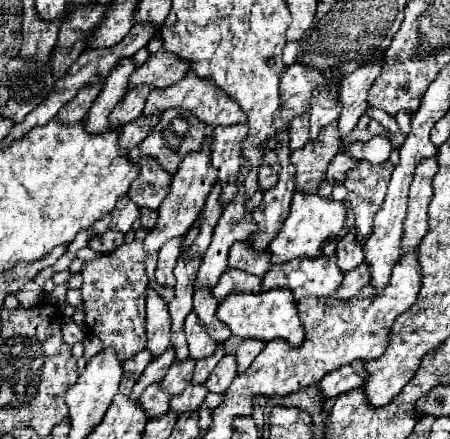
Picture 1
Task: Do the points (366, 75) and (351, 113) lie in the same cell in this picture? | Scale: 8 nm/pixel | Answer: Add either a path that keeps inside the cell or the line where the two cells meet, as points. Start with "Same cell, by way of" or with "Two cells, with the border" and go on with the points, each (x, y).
Same cell, by way of (355, 105)

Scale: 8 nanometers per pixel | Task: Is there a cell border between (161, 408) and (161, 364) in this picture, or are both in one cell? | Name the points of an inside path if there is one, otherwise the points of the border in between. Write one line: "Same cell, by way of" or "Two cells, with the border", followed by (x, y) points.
Two cells, with the border (138, 400), (140, 398), (140, 395), (142, 395), (142, 393), (149, 386), (152, 386), (154, 383), (160, 382)

